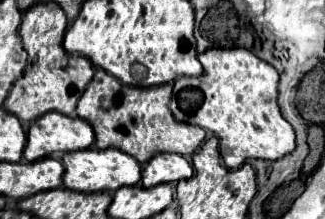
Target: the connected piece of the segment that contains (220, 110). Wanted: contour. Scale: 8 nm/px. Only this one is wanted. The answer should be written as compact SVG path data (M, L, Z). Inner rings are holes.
M209 49L199 55L199 61L205 69L201 77L181 77L173 85L171 97L171 111L177 121L199 125L211 131L219 139L221 157L229 169L241 167L247 159L265 159L277 161L283 155L295 149L295 133L293 127L283 119L277 105L277 83L279 73L267 61L259 59L247 49Z

